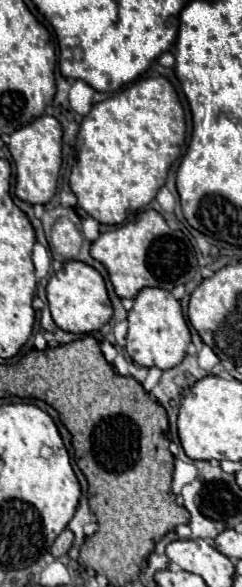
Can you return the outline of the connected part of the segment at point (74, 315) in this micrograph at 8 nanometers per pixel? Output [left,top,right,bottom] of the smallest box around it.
[46,261,112,335]

